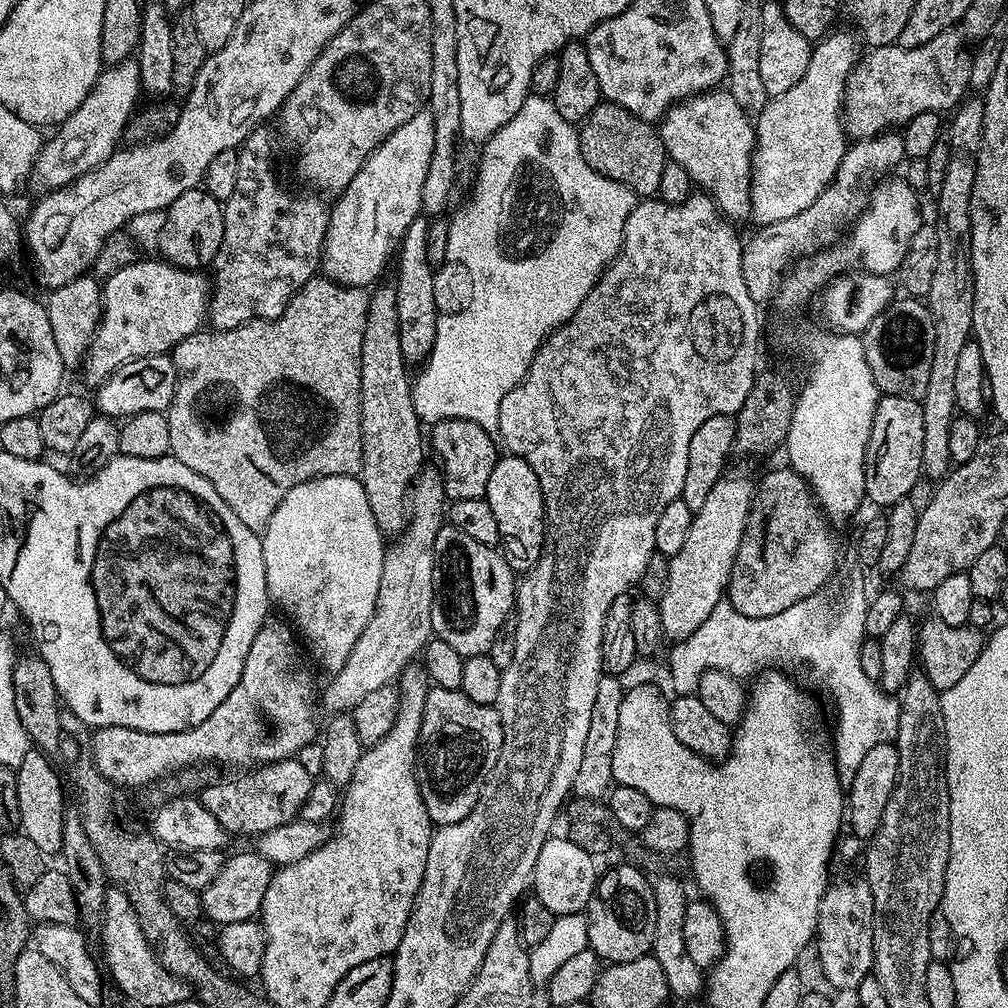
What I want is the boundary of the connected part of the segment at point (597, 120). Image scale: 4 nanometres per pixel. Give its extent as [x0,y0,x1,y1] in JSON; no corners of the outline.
[578,102,670,198]

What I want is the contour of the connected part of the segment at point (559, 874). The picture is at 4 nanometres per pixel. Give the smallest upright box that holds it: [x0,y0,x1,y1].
[530,835,596,917]

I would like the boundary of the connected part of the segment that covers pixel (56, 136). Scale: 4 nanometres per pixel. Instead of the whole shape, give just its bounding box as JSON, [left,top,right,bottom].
[32,59,142,190]

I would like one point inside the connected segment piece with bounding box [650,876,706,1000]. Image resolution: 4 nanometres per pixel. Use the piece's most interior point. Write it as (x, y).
(684, 979)

